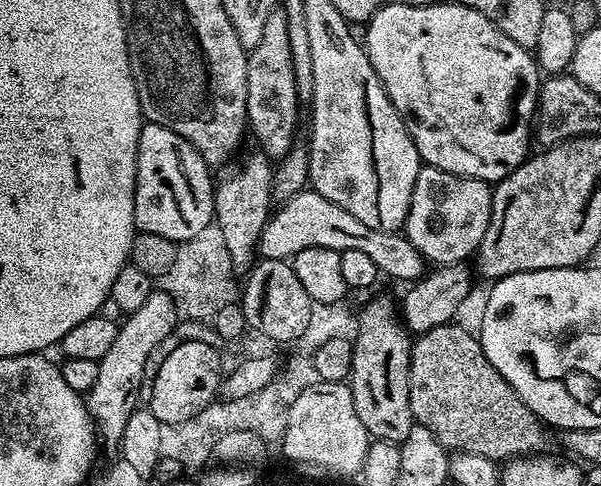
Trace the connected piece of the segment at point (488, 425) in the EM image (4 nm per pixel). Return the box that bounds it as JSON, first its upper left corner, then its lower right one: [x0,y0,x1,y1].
[409,324,549,464]

